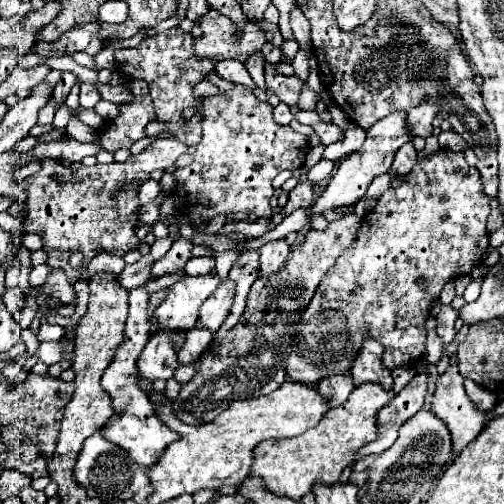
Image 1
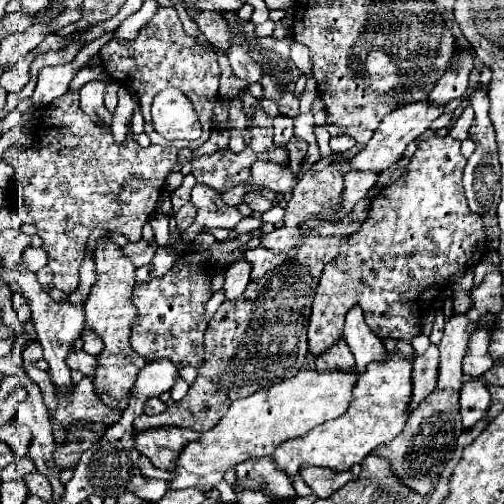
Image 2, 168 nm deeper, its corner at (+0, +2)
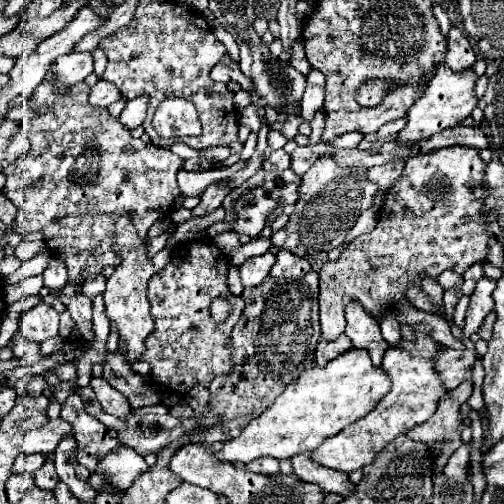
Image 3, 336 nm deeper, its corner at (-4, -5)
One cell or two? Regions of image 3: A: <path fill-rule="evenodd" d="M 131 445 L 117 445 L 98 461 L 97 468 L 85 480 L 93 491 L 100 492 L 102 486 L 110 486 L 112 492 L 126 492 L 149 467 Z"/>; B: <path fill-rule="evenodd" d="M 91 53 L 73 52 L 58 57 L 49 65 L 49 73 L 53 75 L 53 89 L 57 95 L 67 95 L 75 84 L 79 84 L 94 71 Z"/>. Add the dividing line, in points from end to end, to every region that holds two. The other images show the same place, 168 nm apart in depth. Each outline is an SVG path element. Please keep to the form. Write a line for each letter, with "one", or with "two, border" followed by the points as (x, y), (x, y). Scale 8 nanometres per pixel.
A: one
B: one

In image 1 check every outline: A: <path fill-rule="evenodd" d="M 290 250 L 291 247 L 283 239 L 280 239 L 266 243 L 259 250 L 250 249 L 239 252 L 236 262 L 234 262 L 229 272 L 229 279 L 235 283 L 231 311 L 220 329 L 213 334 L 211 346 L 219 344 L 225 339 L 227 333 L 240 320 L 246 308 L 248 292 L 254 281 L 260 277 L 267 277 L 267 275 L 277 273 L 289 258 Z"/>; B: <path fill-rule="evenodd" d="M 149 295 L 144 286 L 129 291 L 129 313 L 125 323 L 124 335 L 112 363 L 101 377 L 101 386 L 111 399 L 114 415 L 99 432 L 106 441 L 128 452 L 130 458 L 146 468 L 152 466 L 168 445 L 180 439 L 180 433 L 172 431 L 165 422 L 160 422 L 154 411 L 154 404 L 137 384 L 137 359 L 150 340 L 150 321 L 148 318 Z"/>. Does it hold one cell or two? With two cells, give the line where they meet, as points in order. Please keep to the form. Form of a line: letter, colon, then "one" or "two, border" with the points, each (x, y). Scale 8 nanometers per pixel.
A: two, border (259, 250), (257, 268), (257, 275), (259, 277)
B: one

